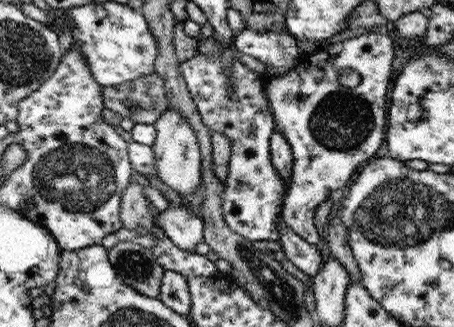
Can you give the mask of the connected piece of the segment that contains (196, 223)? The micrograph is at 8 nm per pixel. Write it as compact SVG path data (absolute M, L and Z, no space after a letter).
M202 181L193 195L183 197L191 203L192 211L183 206L173 206L155 216L155 225L165 230L167 238L171 238L177 248L191 254L195 253L195 246L203 241L204 219L200 213L200 205L204 198L203 189L205 184Z

